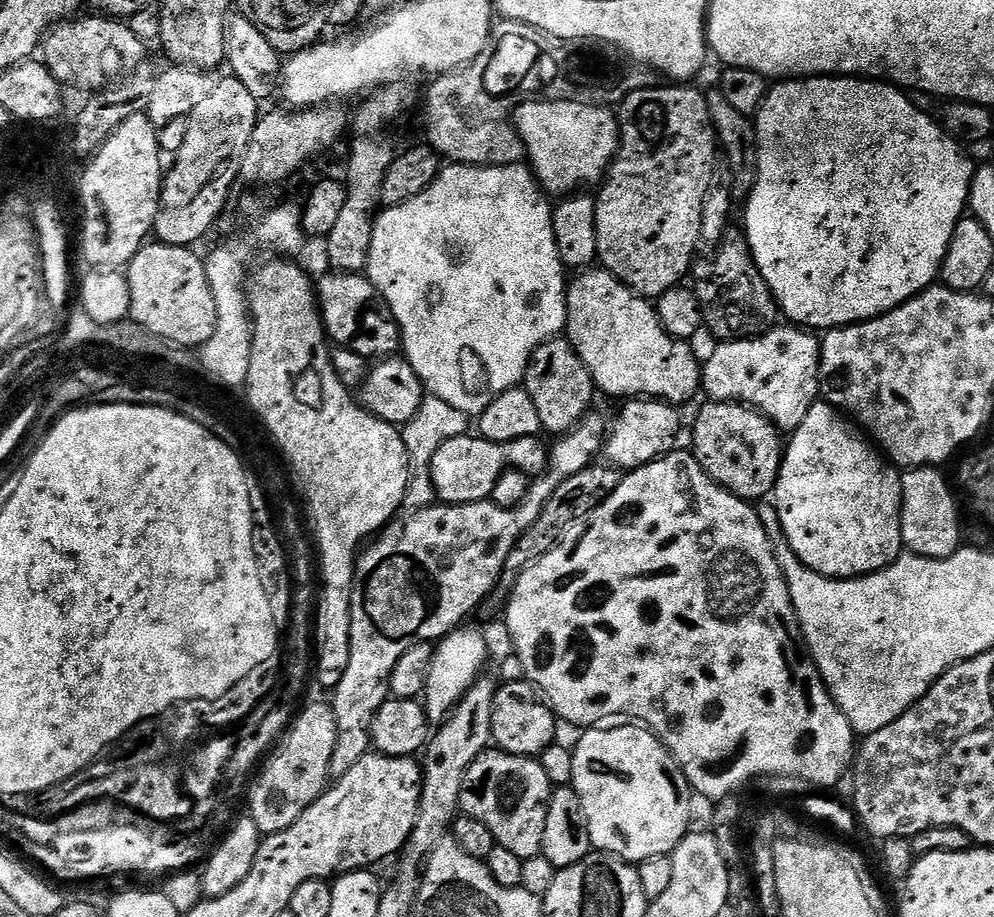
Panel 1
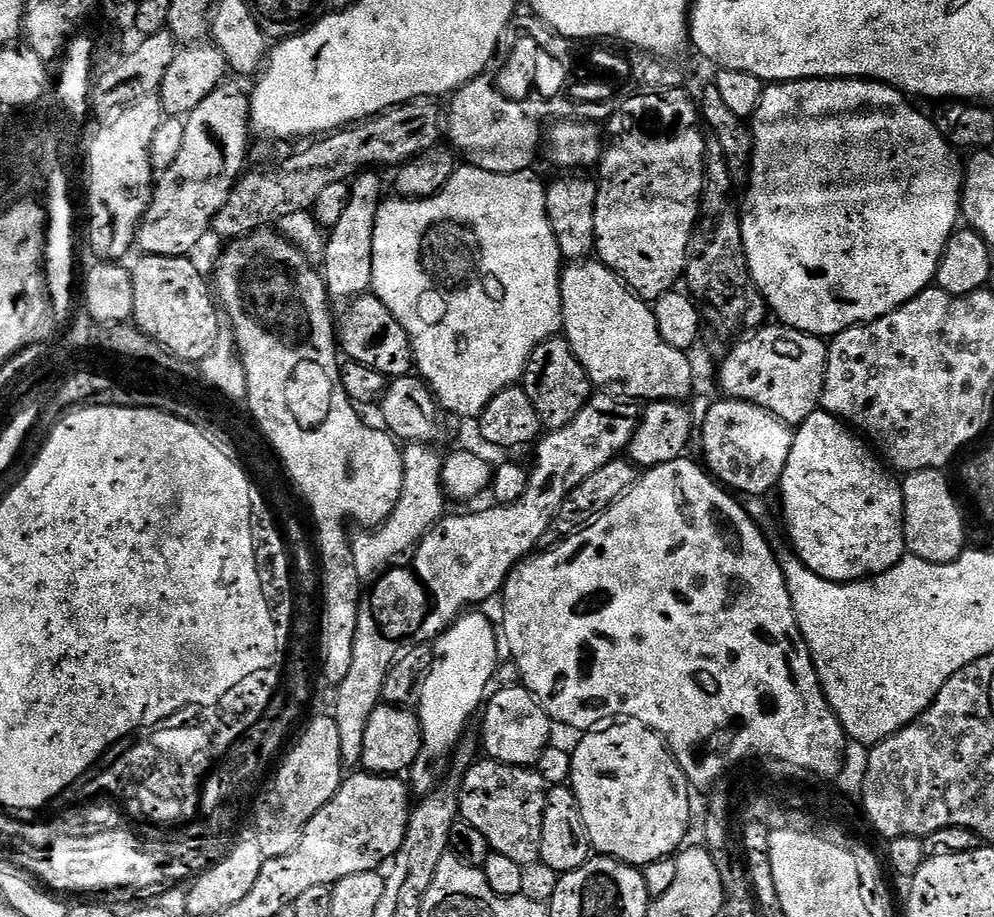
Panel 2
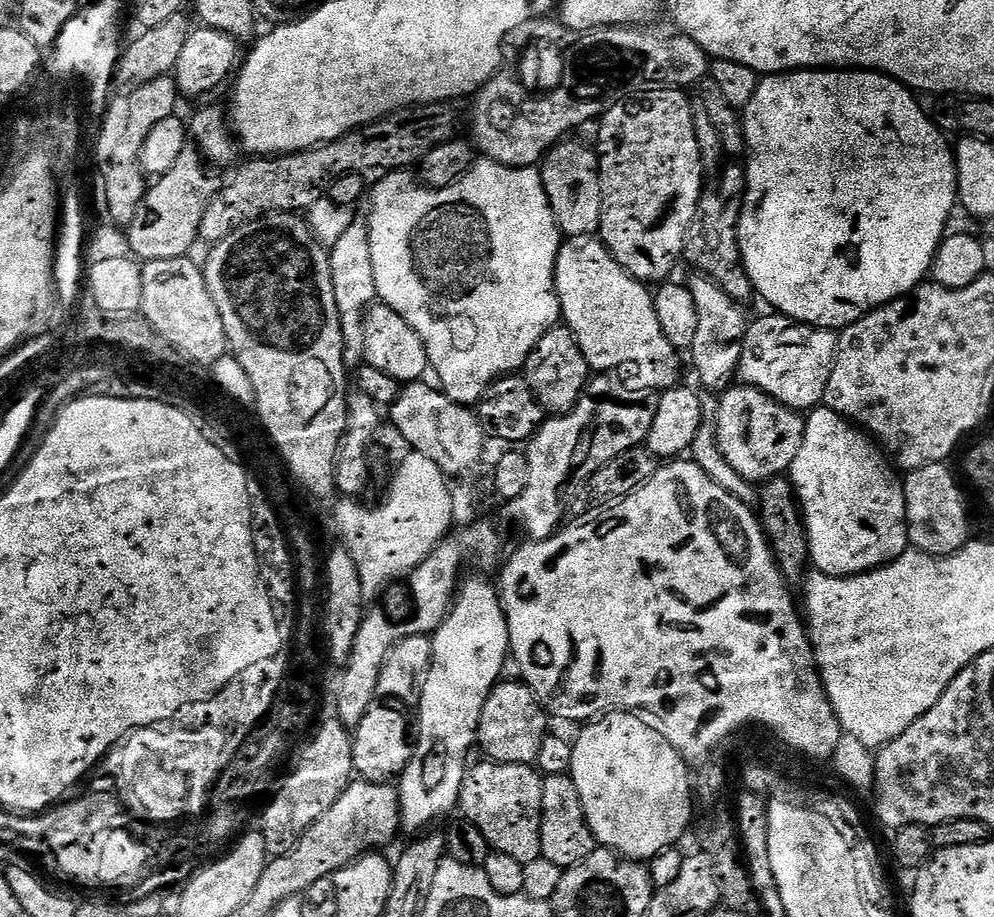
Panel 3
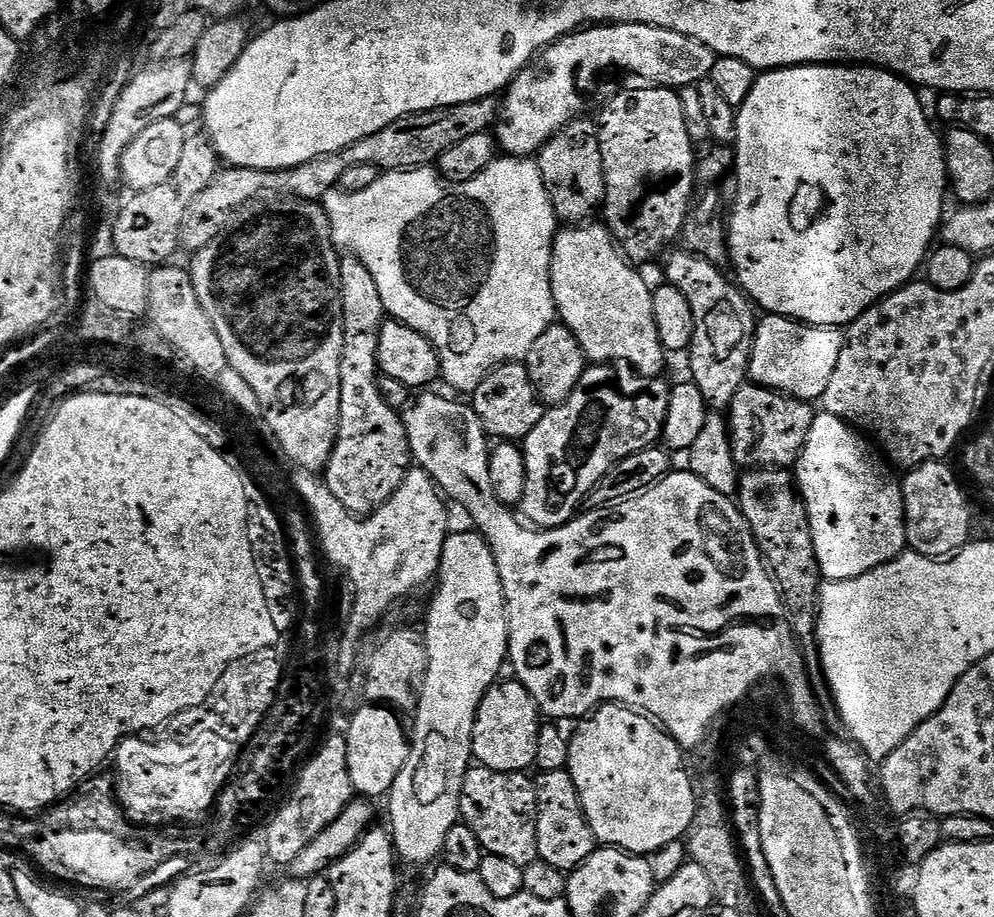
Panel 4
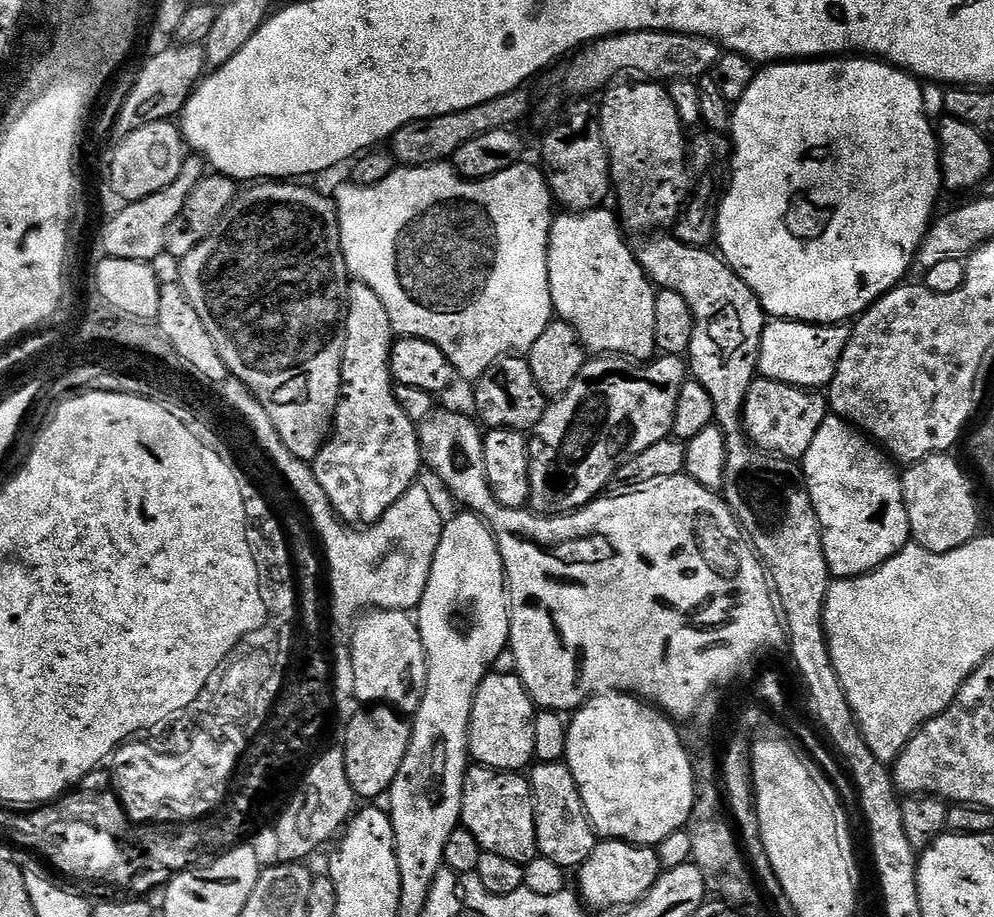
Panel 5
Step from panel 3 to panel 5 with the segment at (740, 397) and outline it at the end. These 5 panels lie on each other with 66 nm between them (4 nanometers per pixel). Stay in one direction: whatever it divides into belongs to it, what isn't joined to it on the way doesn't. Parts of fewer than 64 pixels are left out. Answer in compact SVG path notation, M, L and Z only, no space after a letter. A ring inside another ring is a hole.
M757 378L748 391L748 402L744 406L744 426L748 439L761 452L780 456L783 460L803 461L810 442L818 434L818 428L830 415L827 395L816 390L795 388L782 382Z

